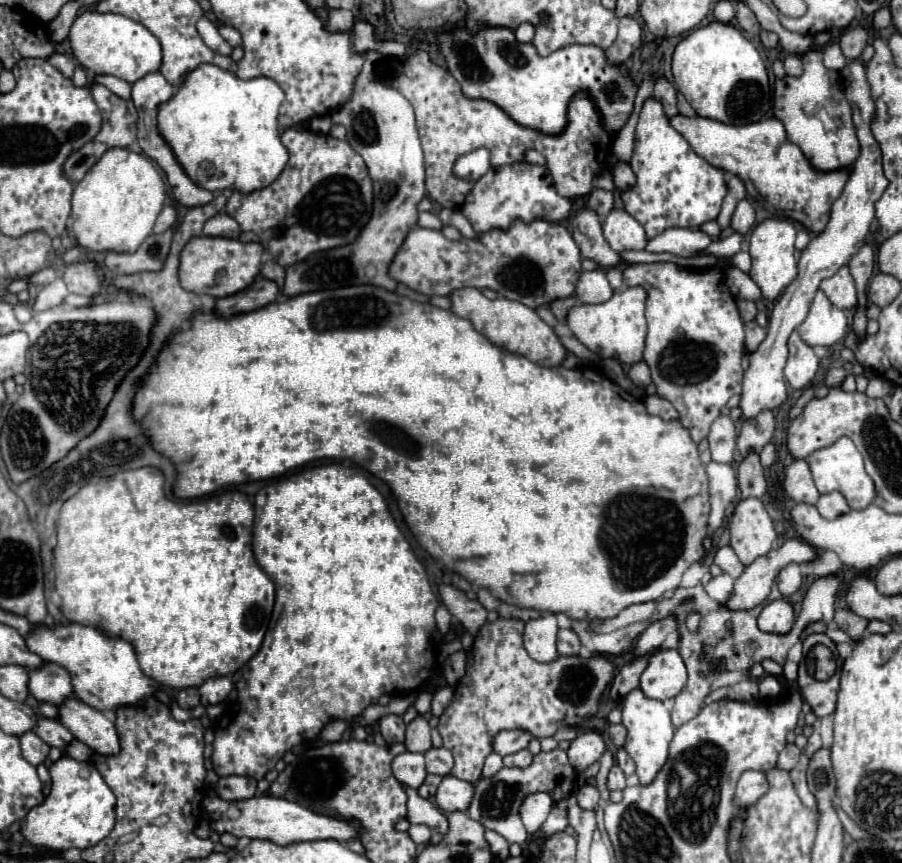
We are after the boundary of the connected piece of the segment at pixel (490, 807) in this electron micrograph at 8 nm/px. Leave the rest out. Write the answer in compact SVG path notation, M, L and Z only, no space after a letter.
M553 749L549 753L541 751L539 755L533 757L533 763L527 769L503 767L491 779L479 779L475 783L475 795L473 795L473 803L469 807L469 817L479 821L485 829L491 829L491 831L503 835L509 843L523 843L523 841L527 841L529 833L525 831L521 817L519 817L521 801L529 793L537 793L537 791L549 793L555 801L571 797L575 793L573 775L575 775L575 771L569 767L569 759L563 749Z

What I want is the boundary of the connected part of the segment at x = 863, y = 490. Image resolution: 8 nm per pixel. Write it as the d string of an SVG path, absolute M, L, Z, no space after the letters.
M841 437L835 443L813 451L807 457L807 463L809 463L809 469L813 473L813 481L815 481L821 495L831 493L831 491L839 491L847 499L851 509L865 509L867 505L873 503L873 497L875 497L873 481L865 473L863 457L861 457L861 453L857 451L855 443L849 437Z

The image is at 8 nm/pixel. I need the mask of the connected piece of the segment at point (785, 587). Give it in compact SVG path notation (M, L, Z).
M791 563L785 569L781 569L781 573L777 575L777 585L779 585L781 595L785 595L785 597L793 595L801 587L801 571L799 571L799 565Z

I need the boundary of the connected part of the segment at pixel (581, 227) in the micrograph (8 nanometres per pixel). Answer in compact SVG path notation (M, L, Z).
M583 209L573 217L573 239L585 259L593 259L605 269L625 263L617 251L609 249L601 231L601 219L593 209Z

